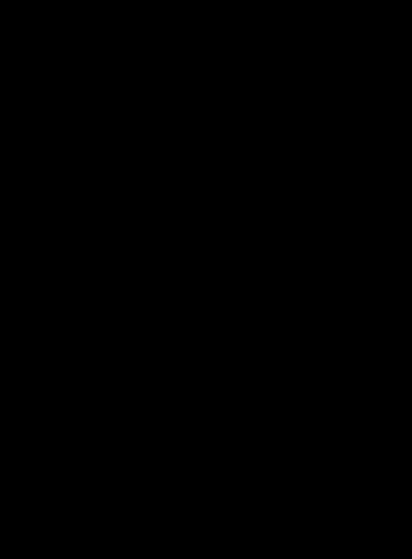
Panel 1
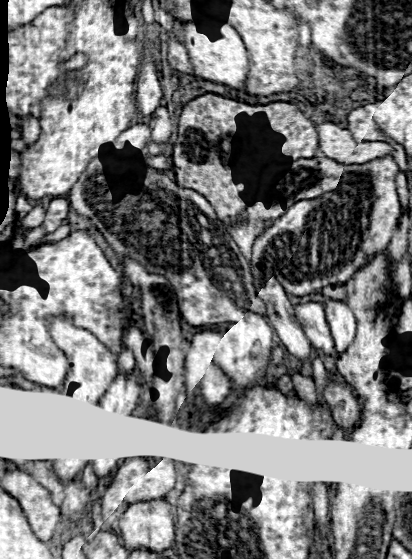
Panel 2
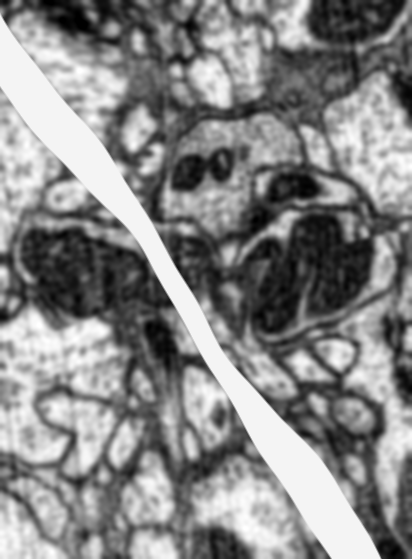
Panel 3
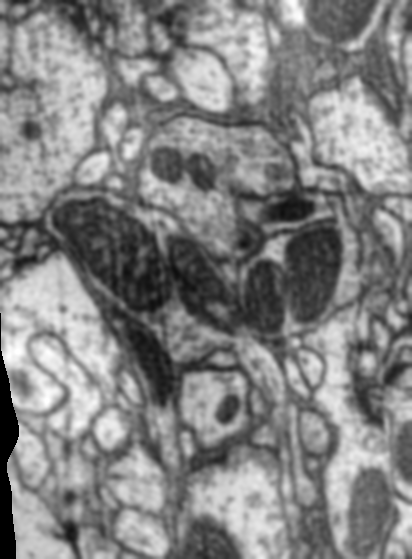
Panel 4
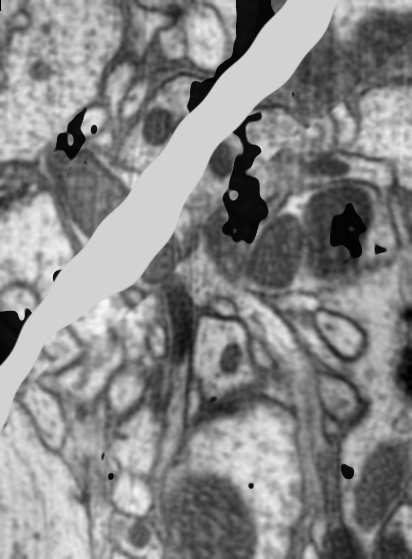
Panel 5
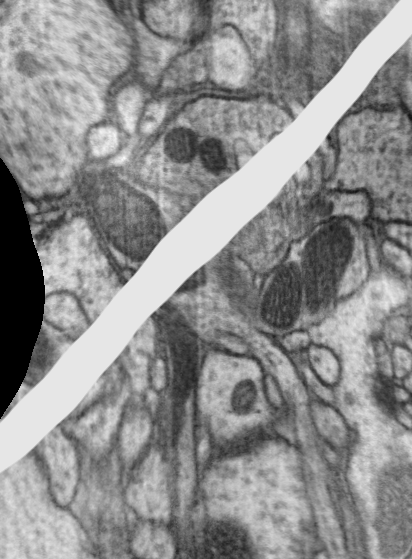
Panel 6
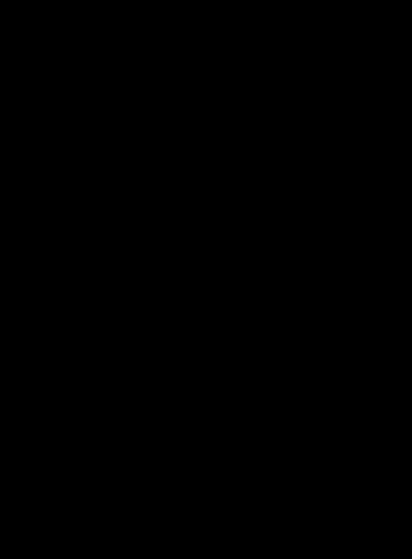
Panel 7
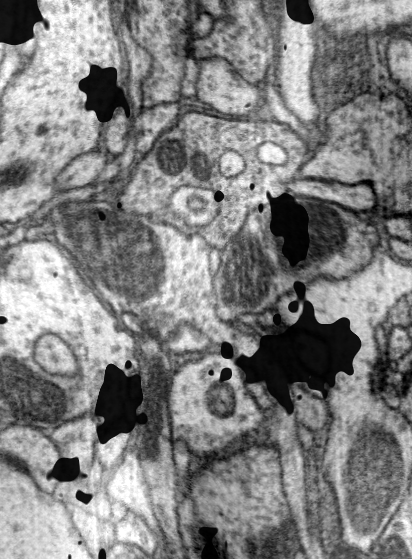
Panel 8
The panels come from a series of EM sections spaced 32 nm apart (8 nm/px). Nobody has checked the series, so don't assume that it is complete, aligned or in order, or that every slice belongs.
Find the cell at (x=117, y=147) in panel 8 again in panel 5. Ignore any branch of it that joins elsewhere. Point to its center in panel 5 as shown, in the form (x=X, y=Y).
(x=118, y=84)

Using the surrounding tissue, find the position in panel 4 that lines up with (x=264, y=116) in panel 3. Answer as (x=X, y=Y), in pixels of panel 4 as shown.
(x=260, y=130)

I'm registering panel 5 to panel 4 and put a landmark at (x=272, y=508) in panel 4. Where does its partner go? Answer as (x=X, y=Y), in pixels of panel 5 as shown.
(x=289, y=459)

